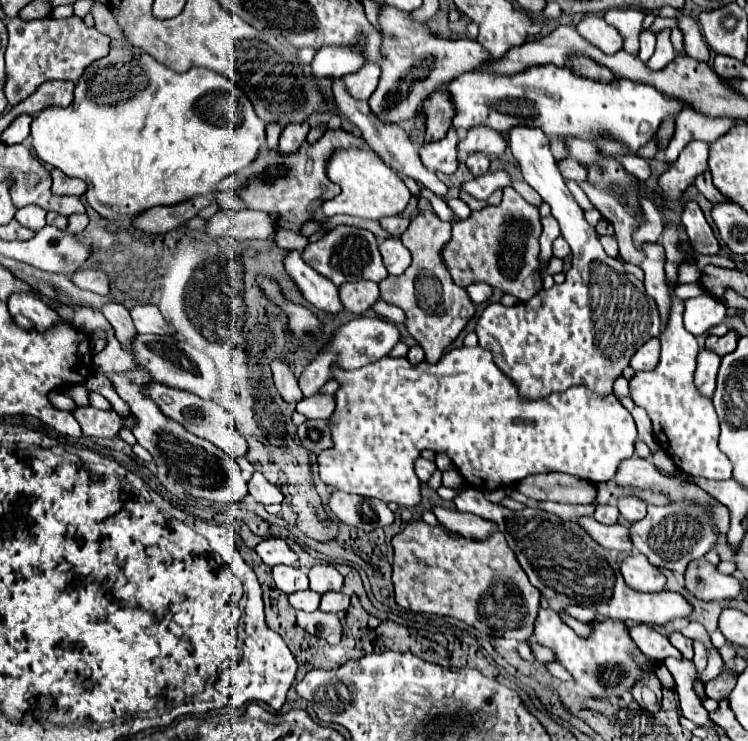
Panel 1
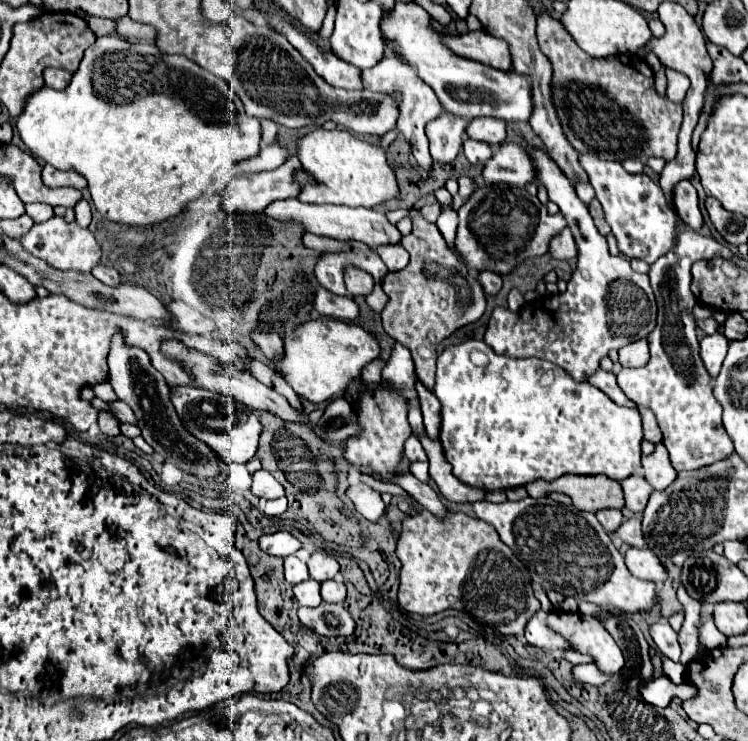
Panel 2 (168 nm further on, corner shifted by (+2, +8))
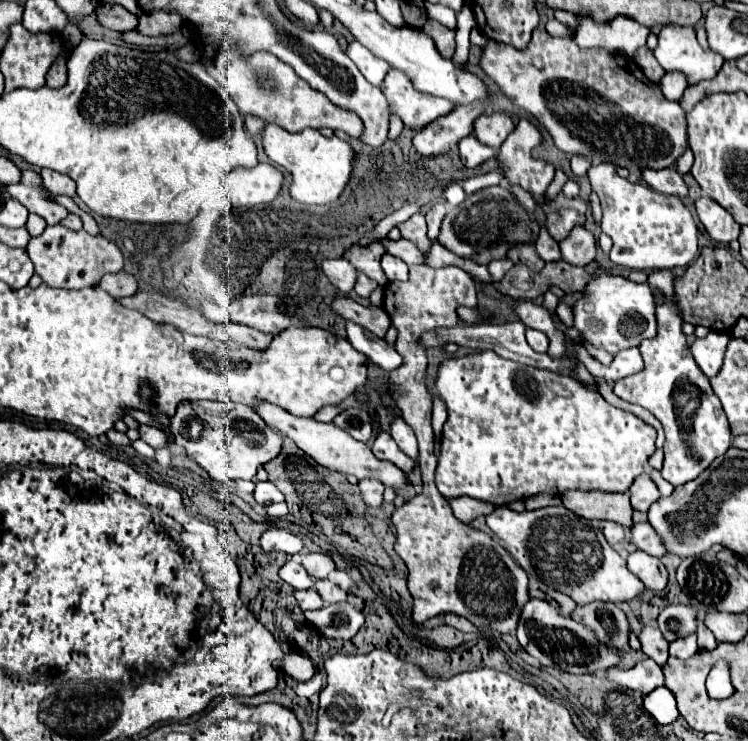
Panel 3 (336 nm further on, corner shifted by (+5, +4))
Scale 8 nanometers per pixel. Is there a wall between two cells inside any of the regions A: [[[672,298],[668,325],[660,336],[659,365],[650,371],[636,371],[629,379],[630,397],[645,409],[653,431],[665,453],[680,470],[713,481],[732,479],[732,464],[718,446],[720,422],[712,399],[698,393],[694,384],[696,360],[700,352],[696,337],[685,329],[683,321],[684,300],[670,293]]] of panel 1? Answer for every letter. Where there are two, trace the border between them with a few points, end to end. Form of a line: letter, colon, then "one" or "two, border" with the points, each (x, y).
A: one

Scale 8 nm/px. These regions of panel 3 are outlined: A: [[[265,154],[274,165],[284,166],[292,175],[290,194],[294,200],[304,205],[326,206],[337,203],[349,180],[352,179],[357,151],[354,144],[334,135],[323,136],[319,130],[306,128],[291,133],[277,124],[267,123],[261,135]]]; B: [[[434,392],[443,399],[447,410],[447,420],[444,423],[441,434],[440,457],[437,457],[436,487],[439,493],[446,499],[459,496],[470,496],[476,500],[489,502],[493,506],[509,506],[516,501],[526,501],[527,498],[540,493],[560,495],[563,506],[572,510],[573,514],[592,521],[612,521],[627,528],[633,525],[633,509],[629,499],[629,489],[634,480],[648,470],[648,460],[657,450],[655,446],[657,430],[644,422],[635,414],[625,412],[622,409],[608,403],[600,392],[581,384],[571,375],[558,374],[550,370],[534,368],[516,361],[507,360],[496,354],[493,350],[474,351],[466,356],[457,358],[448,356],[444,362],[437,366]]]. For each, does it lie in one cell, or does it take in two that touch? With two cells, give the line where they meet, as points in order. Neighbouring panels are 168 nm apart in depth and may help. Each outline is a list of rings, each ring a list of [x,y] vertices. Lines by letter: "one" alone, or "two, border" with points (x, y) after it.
A: one
B: two, border (628, 493), (626, 491), (604, 492), (601, 489), (566, 489), (560, 495)

